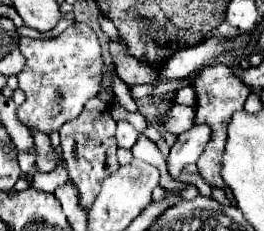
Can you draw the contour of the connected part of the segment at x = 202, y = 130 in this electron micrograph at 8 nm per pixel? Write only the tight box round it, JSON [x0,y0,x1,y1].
[168,125,210,179]

